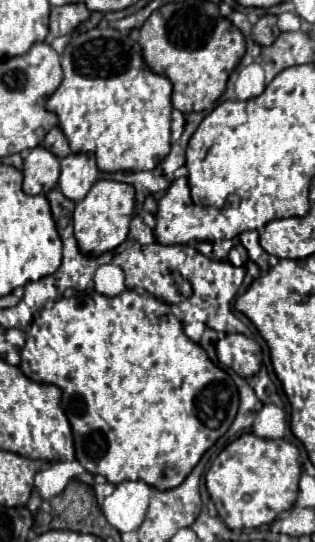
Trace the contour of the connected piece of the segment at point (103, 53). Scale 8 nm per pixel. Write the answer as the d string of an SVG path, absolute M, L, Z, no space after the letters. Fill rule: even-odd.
M91 29L75 35L61 55L63 83L49 97L47 109L59 117L59 127L65 133L73 153L93 153L97 167L105 173L115 171L151 171L169 153L171 147L171 81L153 73L141 55L141 47L127 35L115 29Z

